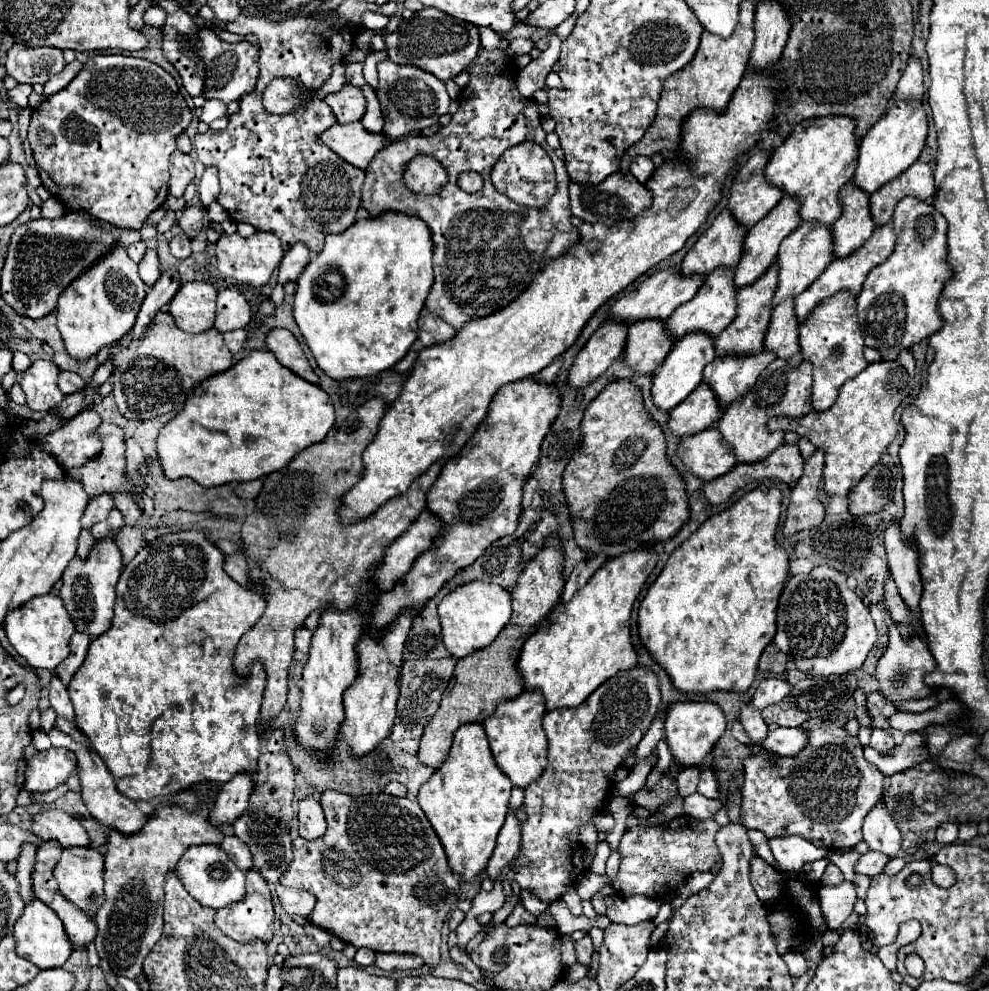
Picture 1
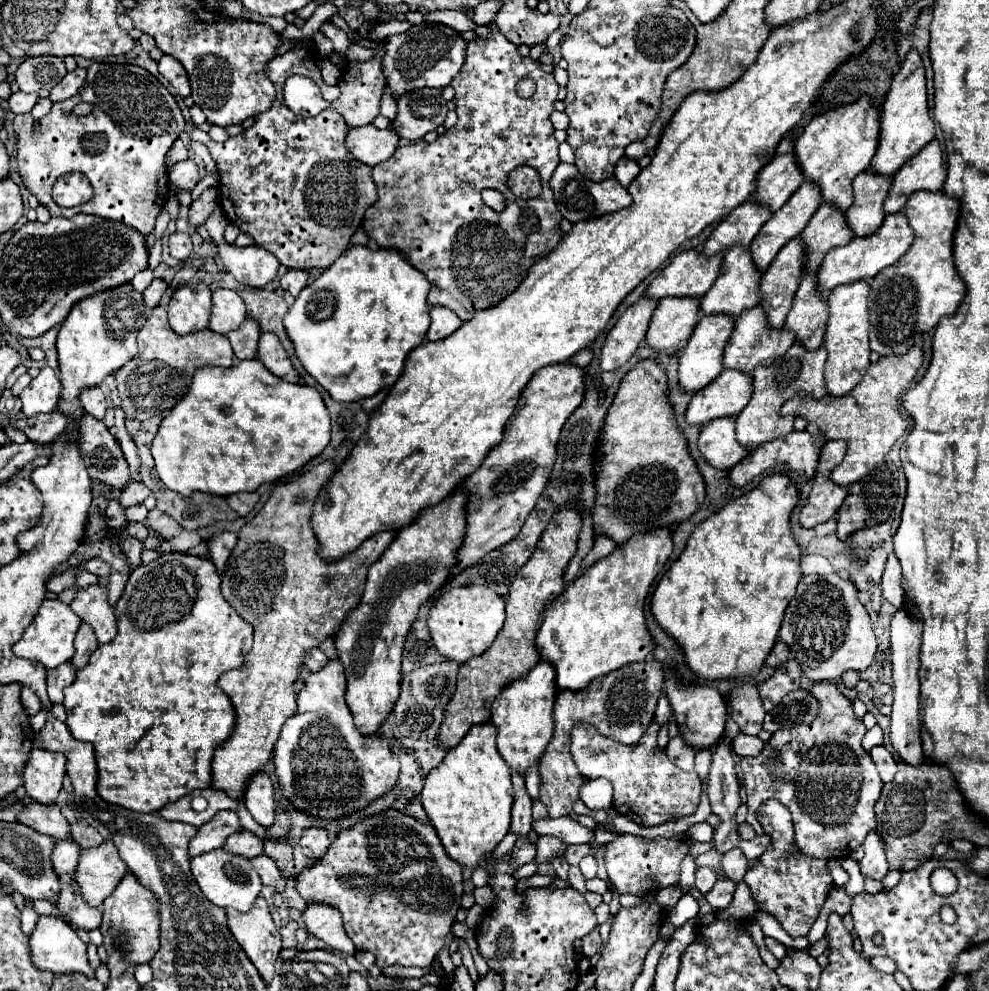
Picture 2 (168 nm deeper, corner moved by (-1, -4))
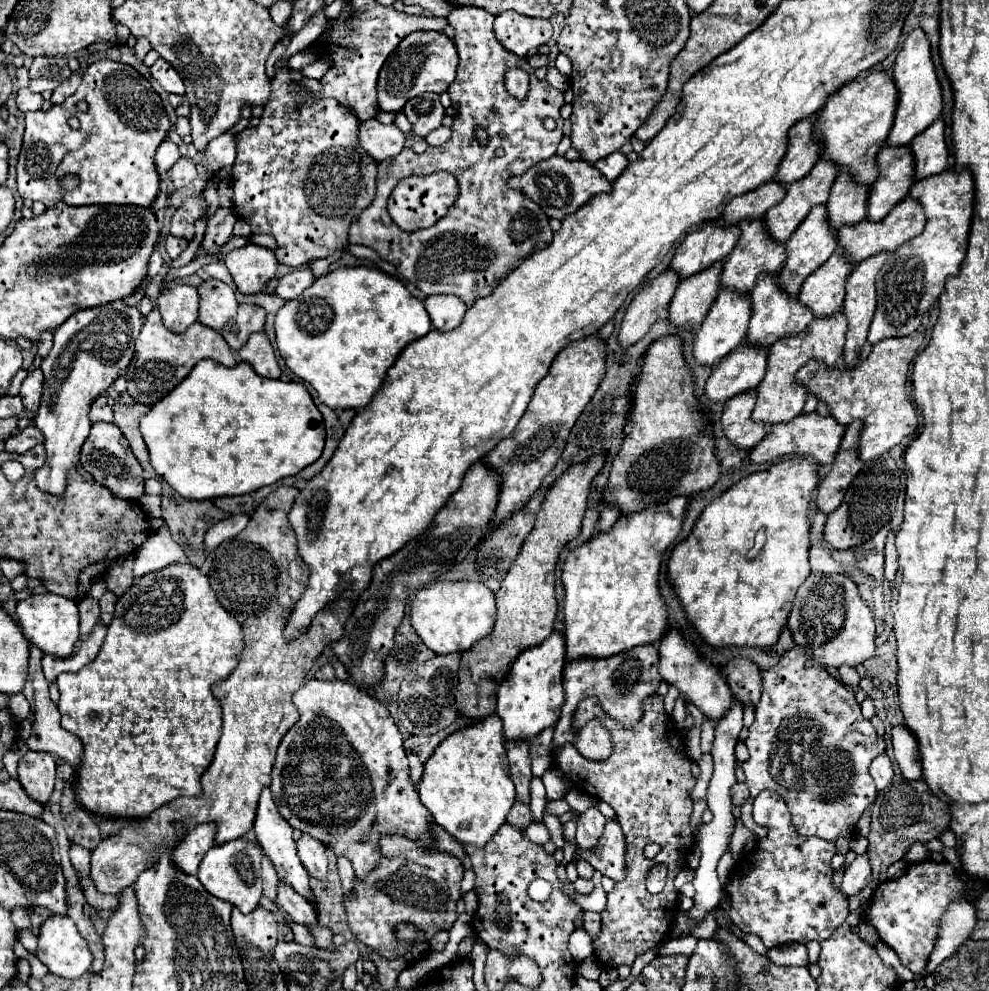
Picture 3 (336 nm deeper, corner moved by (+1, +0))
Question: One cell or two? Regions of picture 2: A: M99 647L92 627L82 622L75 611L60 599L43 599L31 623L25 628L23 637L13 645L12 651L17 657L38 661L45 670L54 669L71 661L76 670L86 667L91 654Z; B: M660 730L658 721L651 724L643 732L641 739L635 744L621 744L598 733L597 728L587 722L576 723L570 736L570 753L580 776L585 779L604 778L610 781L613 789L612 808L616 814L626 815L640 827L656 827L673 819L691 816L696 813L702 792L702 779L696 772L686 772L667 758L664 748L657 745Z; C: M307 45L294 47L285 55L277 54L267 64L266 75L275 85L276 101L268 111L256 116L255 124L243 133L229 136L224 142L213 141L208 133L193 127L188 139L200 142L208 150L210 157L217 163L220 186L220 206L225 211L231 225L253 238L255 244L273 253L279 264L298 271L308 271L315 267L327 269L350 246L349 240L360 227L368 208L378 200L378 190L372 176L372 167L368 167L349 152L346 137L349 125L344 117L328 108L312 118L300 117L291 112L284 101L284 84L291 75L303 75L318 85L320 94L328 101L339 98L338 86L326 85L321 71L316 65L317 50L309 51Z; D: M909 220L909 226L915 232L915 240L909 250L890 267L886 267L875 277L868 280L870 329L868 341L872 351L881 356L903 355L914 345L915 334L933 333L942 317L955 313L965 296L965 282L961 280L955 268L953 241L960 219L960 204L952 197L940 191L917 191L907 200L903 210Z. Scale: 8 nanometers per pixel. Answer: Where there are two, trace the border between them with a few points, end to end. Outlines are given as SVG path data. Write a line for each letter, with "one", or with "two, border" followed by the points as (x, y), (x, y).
A: two, border (82, 622), (74, 637), (74, 650), (71, 660)
B: one
C: one
D: one

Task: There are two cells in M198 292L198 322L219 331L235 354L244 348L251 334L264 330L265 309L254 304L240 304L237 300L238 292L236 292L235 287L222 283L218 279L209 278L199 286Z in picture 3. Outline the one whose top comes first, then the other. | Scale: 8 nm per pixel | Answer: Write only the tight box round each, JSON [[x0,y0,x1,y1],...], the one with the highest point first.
[[198,278,240,332],[220,304,265,354]]

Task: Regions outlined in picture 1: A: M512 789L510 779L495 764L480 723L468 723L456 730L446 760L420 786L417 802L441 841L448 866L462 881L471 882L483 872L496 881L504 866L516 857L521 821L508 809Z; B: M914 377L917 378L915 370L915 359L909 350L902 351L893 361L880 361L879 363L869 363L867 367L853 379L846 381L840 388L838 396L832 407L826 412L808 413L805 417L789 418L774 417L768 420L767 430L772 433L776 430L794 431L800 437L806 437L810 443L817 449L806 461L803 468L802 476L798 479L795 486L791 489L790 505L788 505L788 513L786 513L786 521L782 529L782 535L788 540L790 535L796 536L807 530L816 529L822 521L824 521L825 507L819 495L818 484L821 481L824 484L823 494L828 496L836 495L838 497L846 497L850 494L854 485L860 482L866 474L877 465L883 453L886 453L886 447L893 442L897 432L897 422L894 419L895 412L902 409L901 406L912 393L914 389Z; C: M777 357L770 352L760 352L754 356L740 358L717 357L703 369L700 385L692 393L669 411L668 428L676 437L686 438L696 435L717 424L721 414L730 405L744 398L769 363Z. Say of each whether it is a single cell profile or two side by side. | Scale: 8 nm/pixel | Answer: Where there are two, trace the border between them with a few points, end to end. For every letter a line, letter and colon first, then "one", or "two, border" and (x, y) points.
A: two, border (509, 812), (497, 832), (496, 842), (485, 864), (484, 871)
B: two, border (817, 450), (819, 449), (823, 452), (824, 459), (821, 480)
C: two, border (702, 383), (705, 383), (713, 393), (722, 412)

